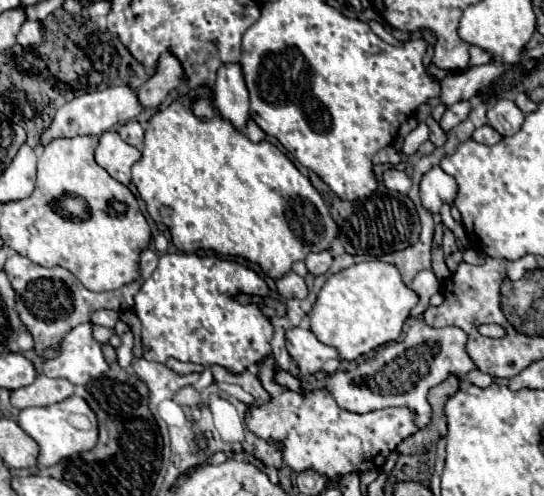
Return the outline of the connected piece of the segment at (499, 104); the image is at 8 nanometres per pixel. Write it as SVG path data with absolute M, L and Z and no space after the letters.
M497 99L493 107L487 111L489 125L501 135L513 135L521 129L525 115L511 99Z

